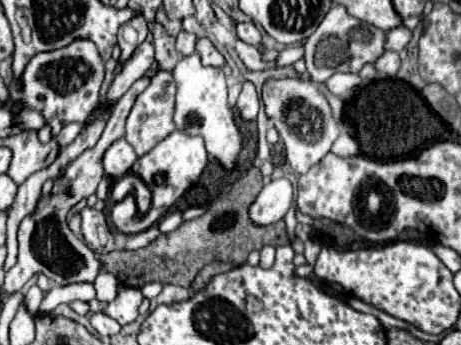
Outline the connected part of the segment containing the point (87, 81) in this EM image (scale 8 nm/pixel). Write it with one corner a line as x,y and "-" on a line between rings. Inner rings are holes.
74,40
70,46
36,54
24,74
22,74
22,90
16,88
16,100
22,98
26,108
38,110
44,114
46,122
52,126
52,134
56,136
66,124
80,122
92,114
100,100
100,84
104,80
104,62
90,40

